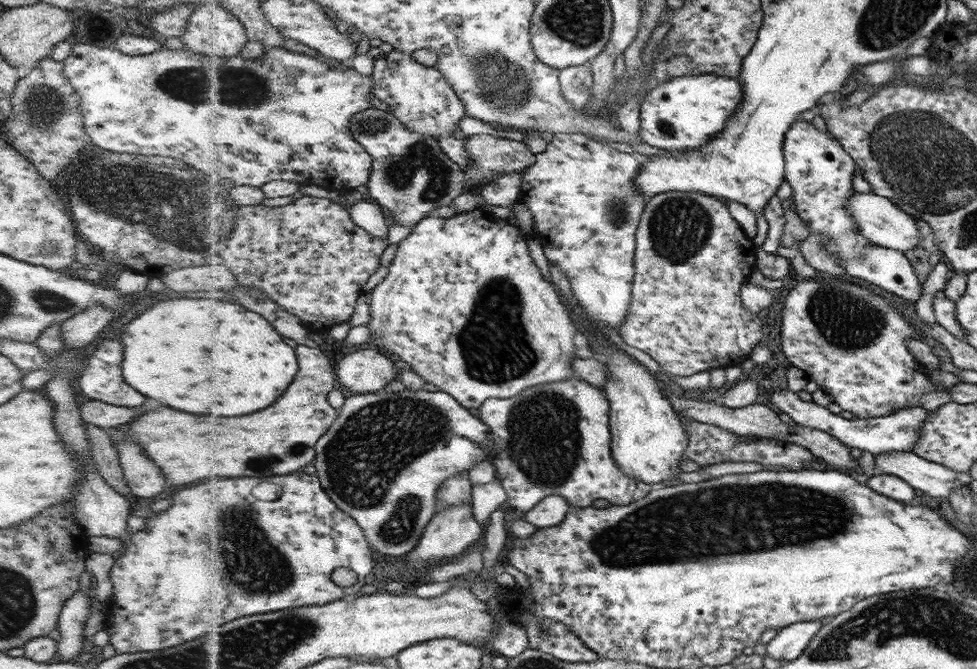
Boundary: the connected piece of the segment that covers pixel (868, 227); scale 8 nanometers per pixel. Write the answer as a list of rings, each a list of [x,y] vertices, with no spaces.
[[[857,193],[847,200],[851,216],[858,221],[859,232],[872,242],[884,248],[907,252],[916,248],[920,242],[919,228],[915,217],[898,208],[889,198],[874,193]]]

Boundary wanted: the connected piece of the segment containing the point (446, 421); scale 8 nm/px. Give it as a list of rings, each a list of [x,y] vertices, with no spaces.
[[[406,389],[402,393],[380,391],[347,395],[346,403],[341,408],[341,415],[337,423],[330,429],[328,436],[324,436],[324,440],[320,440],[320,444],[318,444],[318,450],[320,450],[320,456],[318,456],[318,462],[316,462],[318,464],[318,470],[320,470],[320,474],[318,475],[323,481],[324,488],[332,496],[332,500],[335,500],[335,503],[340,505],[340,508],[344,509],[344,512],[355,517],[363,525],[368,540],[371,541],[371,546],[375,550],[381,554],[388,554],[390,556],[404,556],[404,554],[411,553],[419,546],[424,533],[427,531],[427,526],[438,514],[439,492],[443,490],[443,484],[461,472],[469,472],[475,464],[486,461],[488,452],[492,452],[492,446],[494,446],[494,436],[492,434],[493,432],[487,424],[474,417],[467,408],[464,408],[456,400],[455,396],[452,396],[452,393],[446,391],[428,392],[426,390],[412,391]]]

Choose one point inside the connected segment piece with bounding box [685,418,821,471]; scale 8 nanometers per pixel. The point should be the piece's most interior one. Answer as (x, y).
(708, 444)

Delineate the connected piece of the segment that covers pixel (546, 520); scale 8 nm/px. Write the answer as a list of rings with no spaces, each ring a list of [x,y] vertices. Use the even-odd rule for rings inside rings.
[[[550,495],[542,499],[535,507],[525,512],[526,520],[538,529],[560,524],[571,510],[570,503],[563,496]]]

